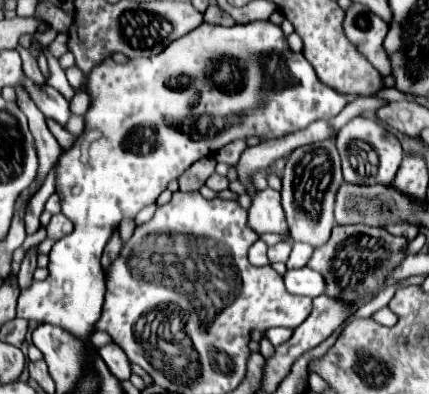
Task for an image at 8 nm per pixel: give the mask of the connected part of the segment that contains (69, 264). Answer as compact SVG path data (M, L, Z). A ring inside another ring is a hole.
M272 21L250 23L250 35L248 31L242 33L242 27L244 25L236 25L232 31L226 27L226 35L218 35L216 25L202 23L188 35L172 41L152 59L132 59L126 65L108 59L90 73L86 91L92 97L92 105L86 113L86 129L68 151L62 151L56 179L62 213L74 221L74 231L52 247L48 277L44 281L32 281L32 285L20 293L16 307L18 317L58 325L80 339L90 355L96 355L90 335L96 333L96 319L100 319L106 291L100 257L122 219L134 219L140 209L156 203L172 179L180 177L198 159L214 155L230 141L248 139L252 135L260 135L262 139L280 137L304 129L316 119L334 117L356 99L356 95L340 95L320 83L308 59L302 53L290 51L286 35ZM146 127L154 129L154 139L142 135Z

